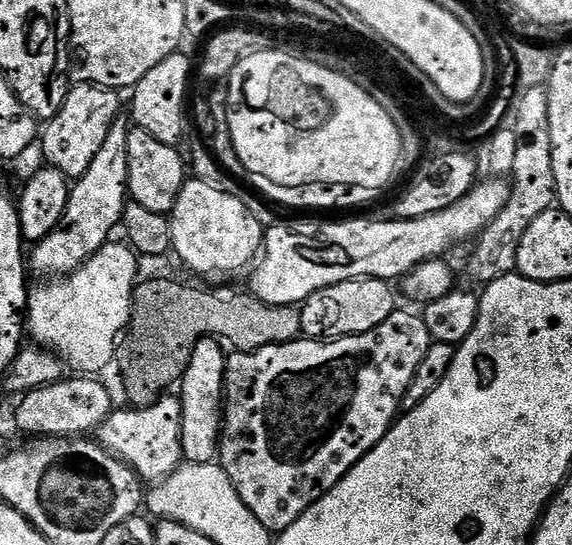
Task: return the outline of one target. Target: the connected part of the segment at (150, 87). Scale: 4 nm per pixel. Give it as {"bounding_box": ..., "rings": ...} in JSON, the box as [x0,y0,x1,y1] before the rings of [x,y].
{"bounding_box":[129,53,193,147],"rings":[[[176,53],[165,57],[165,61],[149,69],[149,73],[145,73],[145,77],[141,77],[141,81],[130,92],[131,111],[129,110],[129,115],[134,126],[145,129],[145,133],[157,137],[157,141],[170,147],[184,142],[185,132],[188,130],[186,129],[187,123],[189,127],[187,82],[191,79],[191,71],[193,75],[193,59],[191,63],[190,57],[183,54]]]}

